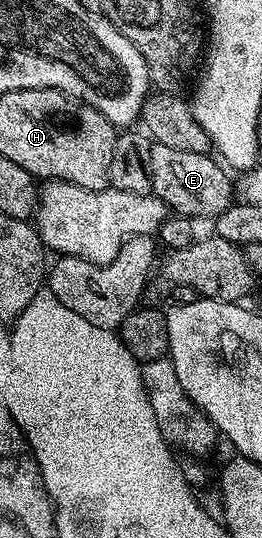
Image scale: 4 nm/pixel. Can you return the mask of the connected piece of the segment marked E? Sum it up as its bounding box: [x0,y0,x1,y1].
[151,143,233,215]

